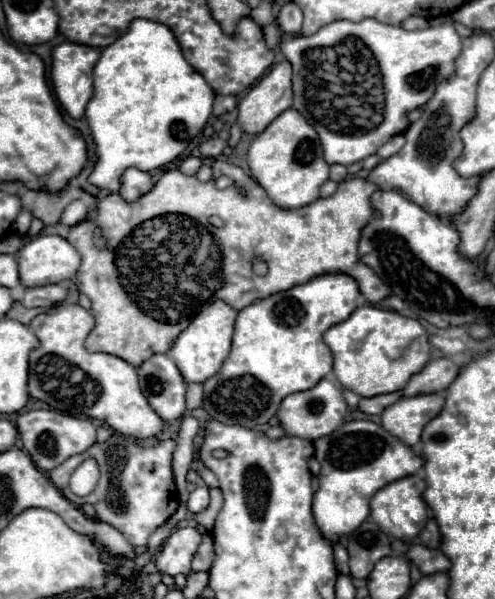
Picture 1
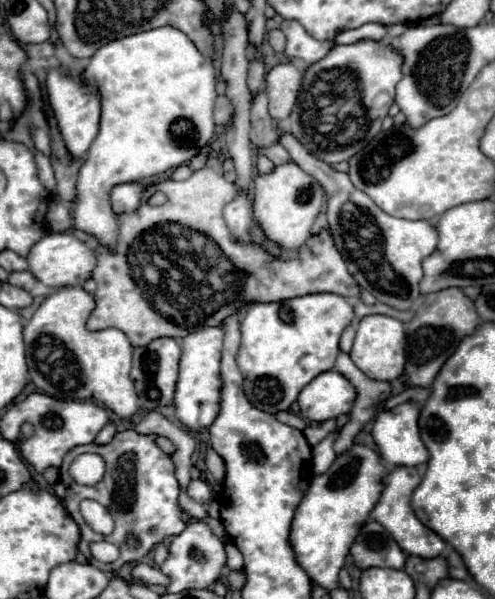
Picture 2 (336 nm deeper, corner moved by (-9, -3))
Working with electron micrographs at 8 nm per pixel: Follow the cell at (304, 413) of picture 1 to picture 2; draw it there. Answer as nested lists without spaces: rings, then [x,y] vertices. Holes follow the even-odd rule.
[[[326,371],[312,379],[298,395],[300,415],[308,421],[322,423],[350,413],[356,391],[338,371]]]

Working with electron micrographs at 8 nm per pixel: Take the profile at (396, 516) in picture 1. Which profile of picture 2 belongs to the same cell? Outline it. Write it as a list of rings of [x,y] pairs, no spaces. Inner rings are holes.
[[[396,467],[396,469],[392,469],[388,473],[386,481],[388,481],[388,485],[384,487],[380,501],[372,509],[372,517],[394,537],[394,541],[398,541],[398,545],[402,547],[404,553],[426,557],[426,559],[438,557],[442,553],[442,549],[446,547],[446,543],[432,529],[428,529],[426,525],[422,525],[418,521],[418,517],[414,515],[412,505],[410,505],[410,497],[412,497],[414,489],[422,481],[420,475],[418,475],[418,471],[416,471],[416,467]]]

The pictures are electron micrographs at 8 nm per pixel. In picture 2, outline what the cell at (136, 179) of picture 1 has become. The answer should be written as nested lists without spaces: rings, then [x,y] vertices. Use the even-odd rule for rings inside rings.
[[[122,183],[110,191],[110,201],[114,213],[134,213],[142,199],[144,187],[140,183]]]

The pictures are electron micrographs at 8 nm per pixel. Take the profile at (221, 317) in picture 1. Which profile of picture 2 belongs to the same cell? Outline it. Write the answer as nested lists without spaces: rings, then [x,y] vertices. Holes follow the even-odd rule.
[[[222,327],[200,329],[196,333],[180,339],[182,357],[180,357],[180,377],[174,393],[176,417],[190,429],[206,429],[220,411],[220,353],[222,353],[224,333]]]

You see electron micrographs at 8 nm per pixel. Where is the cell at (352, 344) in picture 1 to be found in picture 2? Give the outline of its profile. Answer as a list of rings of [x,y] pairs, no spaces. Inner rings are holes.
[[[368,315],[358,323],[354,347],[350,351],[350,359],[370,379],[394,381],[404,375],[404,365],[406,365],[404,345],[406,345],[406,333],[404,333],[402,321],[388,317],[388,315]]]

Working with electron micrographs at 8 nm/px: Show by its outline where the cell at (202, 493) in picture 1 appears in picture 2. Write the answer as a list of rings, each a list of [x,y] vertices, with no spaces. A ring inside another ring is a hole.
[[[204,479],[192,481],[190,487],[188,487],[188,495],[190,495],[196,503],[202,503],[202,505],[212,501],[212,493],[210,493],[210,489],[208,489],[208,485],[206,485]]]

